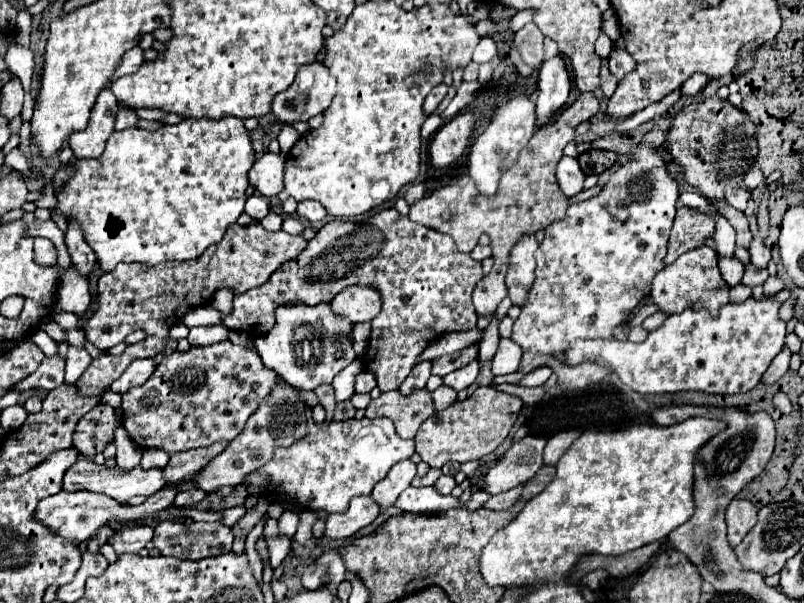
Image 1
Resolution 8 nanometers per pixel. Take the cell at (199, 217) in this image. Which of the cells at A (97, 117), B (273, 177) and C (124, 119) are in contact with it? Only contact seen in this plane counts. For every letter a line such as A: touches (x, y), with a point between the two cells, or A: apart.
A: touches (101, 153)
B: touches (248, 172)
C: touches (126, 128)

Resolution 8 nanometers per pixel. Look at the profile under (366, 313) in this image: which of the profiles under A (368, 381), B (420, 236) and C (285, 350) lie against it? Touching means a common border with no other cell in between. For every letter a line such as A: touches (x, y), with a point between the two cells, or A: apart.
A: apart
B: touches (363, 285)
C: touches (339, 316)

